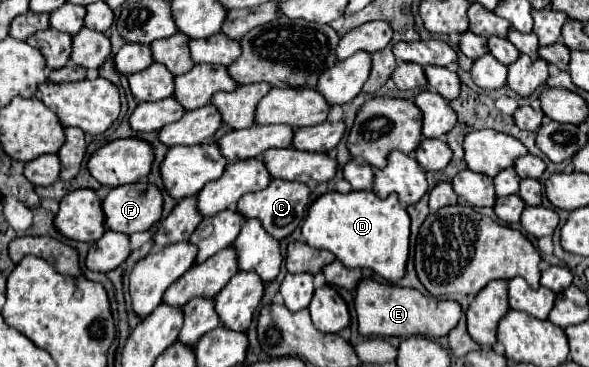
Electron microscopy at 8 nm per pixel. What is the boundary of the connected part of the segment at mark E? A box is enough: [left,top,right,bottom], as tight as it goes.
[356,280,462,338]

